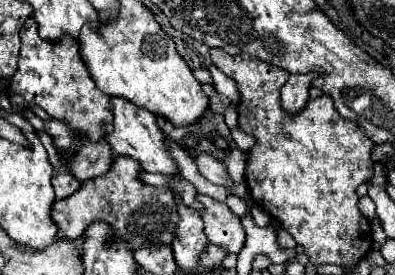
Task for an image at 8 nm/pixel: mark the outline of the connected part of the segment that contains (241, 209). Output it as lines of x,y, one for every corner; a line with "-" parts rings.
229,196
227,200
225,200
225,204
239,216
239,218
243,218
245,214
247,214
247,210
249,210
249,204
247,204
247,200
245,198
237,198
237,196

